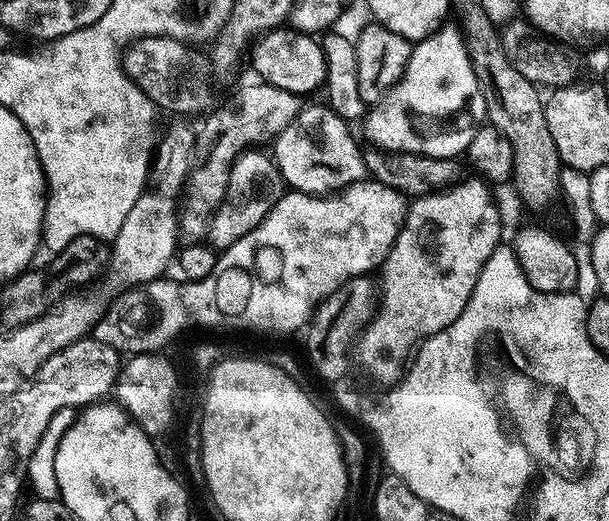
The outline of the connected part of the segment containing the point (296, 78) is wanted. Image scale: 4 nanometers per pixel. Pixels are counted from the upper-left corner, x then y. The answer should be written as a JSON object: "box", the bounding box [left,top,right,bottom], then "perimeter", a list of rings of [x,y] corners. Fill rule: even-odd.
{"box":[250,27,327,95],"perimeter":[[[277,27],[260,34],[250,46],[252,69],[259,80],[282,91],[307,95],[318,90],[327,79],[327,61],[321,42],[311,33],[301,33],[291,27]]]}

